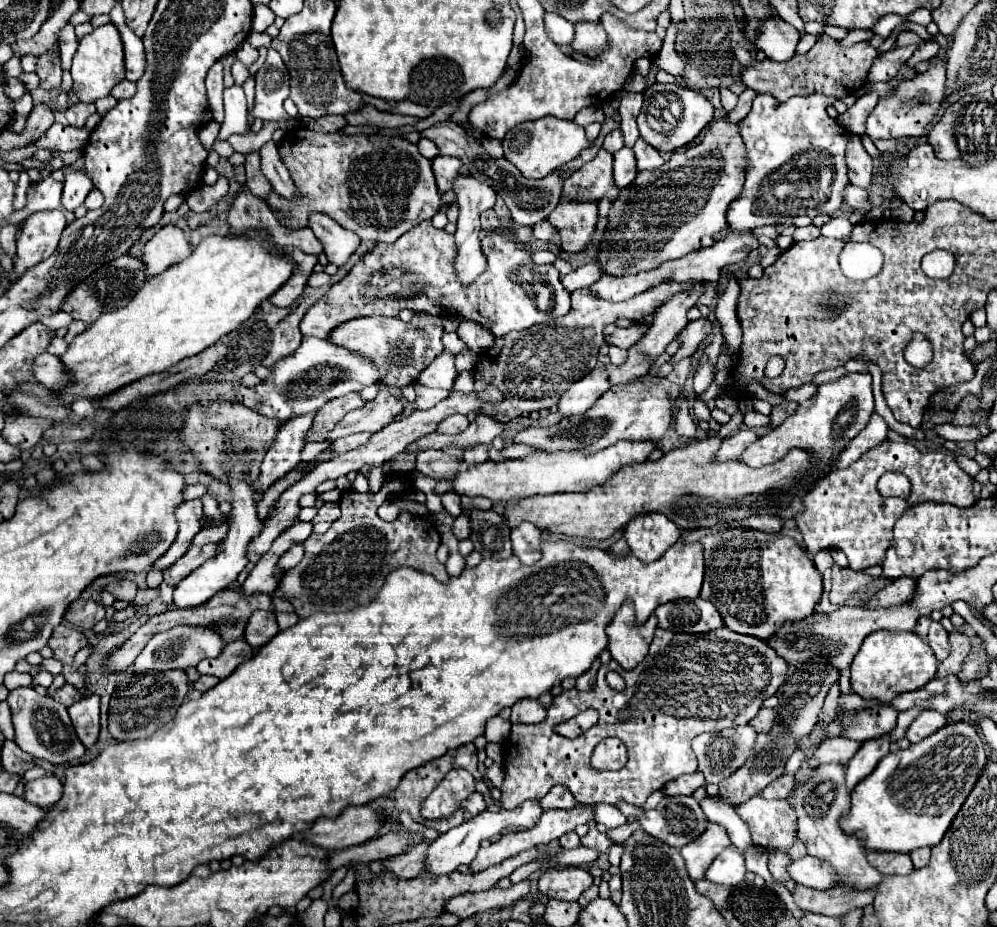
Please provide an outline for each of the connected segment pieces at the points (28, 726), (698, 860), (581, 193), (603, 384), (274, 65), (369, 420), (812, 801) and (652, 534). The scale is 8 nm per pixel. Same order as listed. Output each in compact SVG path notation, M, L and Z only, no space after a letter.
M20 687L10 691L8 695L8 705L12 711L12 723L14 723L14 743L28 755L36 757L36 759L44 759L52 765L62 765L68 763L72 759L78 759L84 755L84 745L80 743L70 717L68 717L68 709L54 701L48 695L38 695L32 687Z
M708 823L698 839L680 849L682 857L686 859L686 869L690 873L690 879L692 881L704 879L704 873L714 861L714 857L720 855L730 845L732 843L730 837L726 835L726 829L718 823Z
M600 149L592 161L564 179L562 195L584 201L598 201L602 197L614 201L614 197L618 197L618 187L612 185L612 155Z
M596 367L592 369L584 379L580 379L578 383L574 383L564 395L562 401L558 403L558 409L564 417L574 417L574 415L582 415L586 413L586 409L590 409L594 405L594 401L610 389L610 381L608 381L608 371L606 367Z
M268 49L268 57L254 75L254 81L256 81L256 99L250 115L262 121L266 119L278 121L282 117L288 117L282 103L290 93L290 77L286 73L284 61L274 49Z
M380 389L380 393L368 401L362 409L350 411L336 427L330 431L328 441L336 441L340 437L352 433L376 433L382 427L390 425L404 411L402 397L396 397L388 389Z
M826 763L814 769L812 777L794 789L794 811L798 815L798 839L806 845L808 855L828 861L842 877L840 885L856 885L858 889L874 887L882 881L882 875L866 861L866 851L858 839L842 833L838 819L850 809L850 793L846 789L846 767L842 763Z
M648 513L634 517L624 529L624 537L642 563L652 563L664 555L682 535L680 529L662 513Z

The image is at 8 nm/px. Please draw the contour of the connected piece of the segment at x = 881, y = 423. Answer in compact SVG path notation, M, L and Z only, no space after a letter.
M872 413L866 429L862 429L862 433L858 433L858 437L854 437L854 441L850 441L850 445L844 449L844 453L840 453L838 461L834 461L832 469L846 467L846 465L854 463L862 453L866 453L874 445L886 441L886 435L888 435L886 421L878 413Z

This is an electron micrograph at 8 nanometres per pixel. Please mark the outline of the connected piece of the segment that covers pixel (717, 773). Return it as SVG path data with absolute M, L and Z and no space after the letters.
M750 725L724 729L720 733L702 733L692 739L698 757L698 771L704 773L706 785L720 783L724 777L744 765L754 755L756 731Z

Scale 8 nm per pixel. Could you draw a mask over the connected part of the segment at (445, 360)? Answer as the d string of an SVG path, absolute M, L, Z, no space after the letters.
M442 351L426 369L422 375L418 375L420 385L426 387L438 387L438 389L452 389L452 383L456 379L458 371L454 367L454 355L450 351Z

